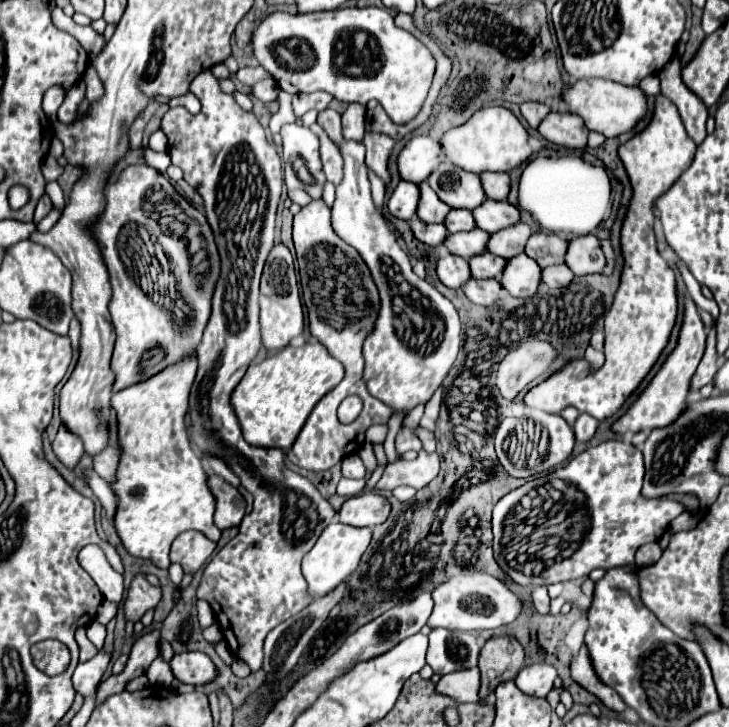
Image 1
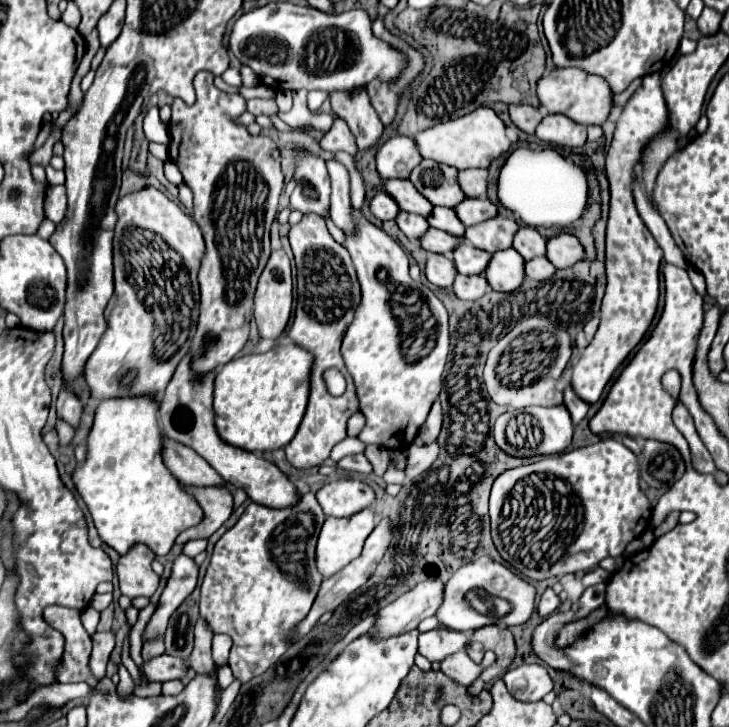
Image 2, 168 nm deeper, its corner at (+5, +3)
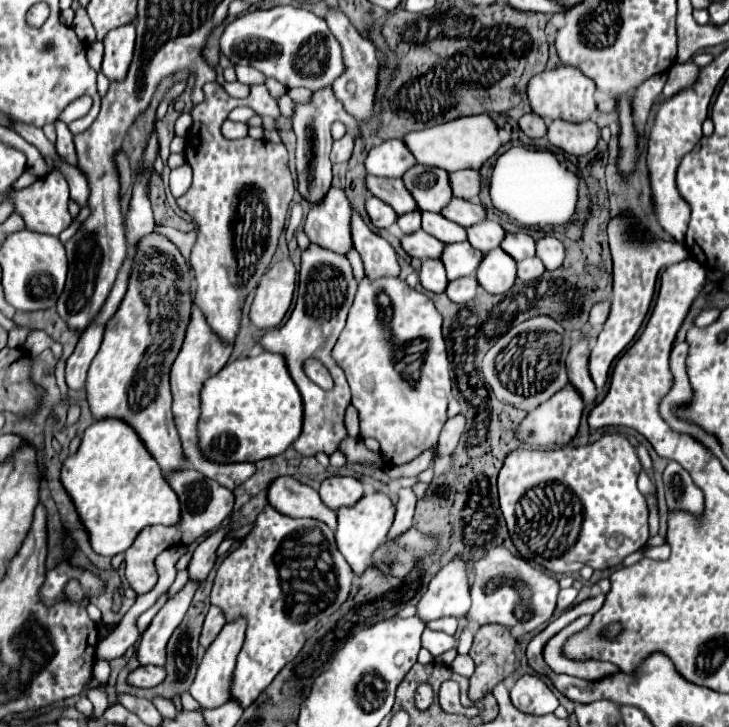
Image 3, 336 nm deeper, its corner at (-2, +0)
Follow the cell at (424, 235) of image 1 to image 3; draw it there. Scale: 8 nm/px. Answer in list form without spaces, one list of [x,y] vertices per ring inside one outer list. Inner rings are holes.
[[[410,211],[398,217],[398,227],[402,229],[402,233],[414,233],[420,229],[420,211]]]

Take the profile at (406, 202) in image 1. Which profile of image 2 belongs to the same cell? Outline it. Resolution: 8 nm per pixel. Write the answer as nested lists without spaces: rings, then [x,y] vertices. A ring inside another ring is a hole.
[[[377,192],[375,198],[371,200],[371,212],[379,220],[395,220],[401,210],[399,210],[397,202],[387,192]]]

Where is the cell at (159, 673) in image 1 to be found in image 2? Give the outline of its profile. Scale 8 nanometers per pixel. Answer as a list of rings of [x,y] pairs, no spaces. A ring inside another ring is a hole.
[[[151,640],[151,642],[145,642],[143,644],[143,660],[147,662],[147,660],[151,660],[151,658],[155,658],[155,656],[159,656],[159,654],[163,654],[165,652],[165,646],[163,646],[163,640]]]

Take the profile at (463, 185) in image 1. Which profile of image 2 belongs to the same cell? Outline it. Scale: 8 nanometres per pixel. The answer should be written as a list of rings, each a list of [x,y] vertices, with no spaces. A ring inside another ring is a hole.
[[[423,160],[423,164],[411,172],[409,180],[427,200],[431,200],[433,206],[455,208],[461,200],[465,200],[457,174],[459,170],[453,166],[449,168],[447,164],[439,164],[435,160]]]

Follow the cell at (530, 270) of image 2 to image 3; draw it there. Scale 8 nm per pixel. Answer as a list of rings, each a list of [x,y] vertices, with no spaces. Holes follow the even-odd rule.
[[[532,257],[532,259],[524,259],[520,263],[516,263],[516,277],[522,281],[534,281],[544,273],[544,265],[540,263],[540,259]]]

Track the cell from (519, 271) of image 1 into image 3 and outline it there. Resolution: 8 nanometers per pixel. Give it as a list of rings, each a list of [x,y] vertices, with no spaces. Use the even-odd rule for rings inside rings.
[[[492,249],[484,255],[476,269],[478,285],[488,293],[506,293],[516,281],[516,261],[504,251]]]

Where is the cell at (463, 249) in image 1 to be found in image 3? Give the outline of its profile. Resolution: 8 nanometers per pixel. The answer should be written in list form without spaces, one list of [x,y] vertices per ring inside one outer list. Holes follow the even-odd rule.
[[[422,229],[416,231],[416,233],[412,233],[412,235],[402,235],[400,237],[400,245],[402,245],[402,249],[410,257],[416,257],[420,261],[428,259],[428,257],[436,259],[440,255],[440,251],[444,249],[444,245],[436,237],[424,233]]]

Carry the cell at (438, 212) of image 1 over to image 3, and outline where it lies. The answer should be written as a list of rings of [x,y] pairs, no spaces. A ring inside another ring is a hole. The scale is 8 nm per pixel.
[[[366,175],[366,189],[374,197],[388,203],[398,215],[404,215],[408,211],[416,211],[416,203],[414,203],[412,195],[408,195],[408,189],[404,187],[402,179]]]

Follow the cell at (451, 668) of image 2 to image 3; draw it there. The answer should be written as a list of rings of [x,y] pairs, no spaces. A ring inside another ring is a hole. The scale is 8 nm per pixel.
[[[458,655],[450,667],[462,677],[470,677],[474,673],[474,661],[470,659],[470,655]]]

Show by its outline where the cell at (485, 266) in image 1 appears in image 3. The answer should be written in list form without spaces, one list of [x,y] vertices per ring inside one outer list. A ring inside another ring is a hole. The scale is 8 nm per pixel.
[[[468,241],[464,243],[454,243],[454,245],[446,245],[440,261],[444,263],[446,269],[446,277],[458,279],[464,275],[474,275],[476,273],[476,263],[480,263],[480,251],[476,251]]]

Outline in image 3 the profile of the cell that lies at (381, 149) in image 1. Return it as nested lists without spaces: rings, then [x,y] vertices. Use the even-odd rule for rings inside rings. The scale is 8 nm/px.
[[[330,9],[326,15],[326,23],[330,31],[336,35],[336,41],[342,47],[342,57],[344,57],[344,73],[334,81],[334,93],[346,107],[346,111],[356,119],[356,121],[366,121],[372,115],[372,105],[374,105],[374,93],[376,93],[376,75],[378,75],[378,61],[374,53],[374,45],[364,39],[356,27],[348,21],[348,17],[340,9]]]

